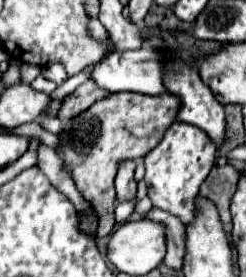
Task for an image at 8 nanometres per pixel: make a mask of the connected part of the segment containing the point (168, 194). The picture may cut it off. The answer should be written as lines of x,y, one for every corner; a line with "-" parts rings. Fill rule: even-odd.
173,122
165,138
143,160
147,196
151,198
153,206
177,216
185,226
193,224
195,198
199,194
199,186
203,184
215,162
215,146
211,138
191,124

